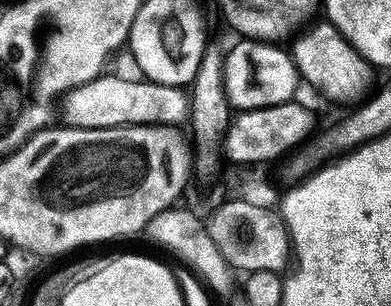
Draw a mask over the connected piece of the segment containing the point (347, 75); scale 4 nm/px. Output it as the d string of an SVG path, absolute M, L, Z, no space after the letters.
M320 22L309 26L291 44L293 47L290 47L290 54L296 63L299 78L303 82L305 79L314 90L321 91L326 98L333 99L336 103L359 104L373 90L372 74L374 74L374 68L352 48L350 41L346 41L346 37L342 37L342 33L333 23Z

